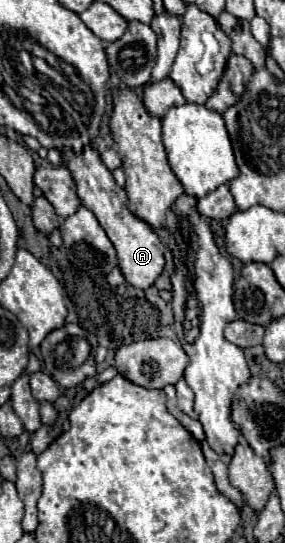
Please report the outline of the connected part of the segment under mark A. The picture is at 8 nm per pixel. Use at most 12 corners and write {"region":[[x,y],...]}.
{"region":[[63,152],[77,196],[113,242],[133,288],[165,268],[165,248],[129,212],[95,152]]}

